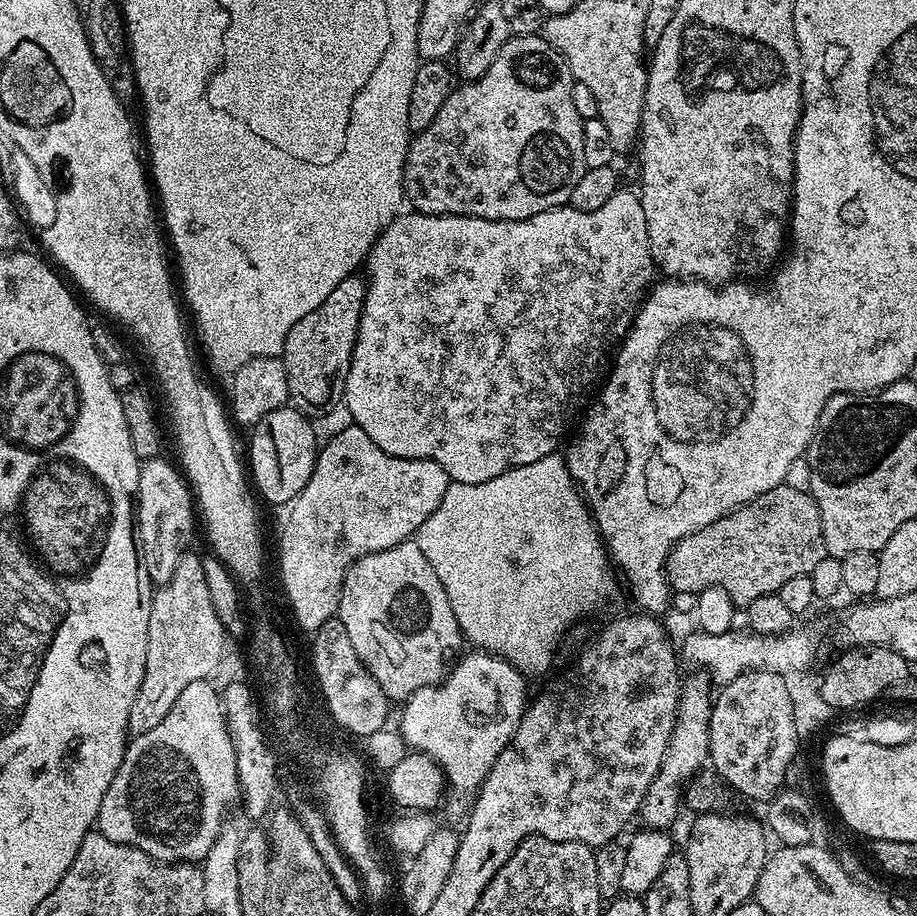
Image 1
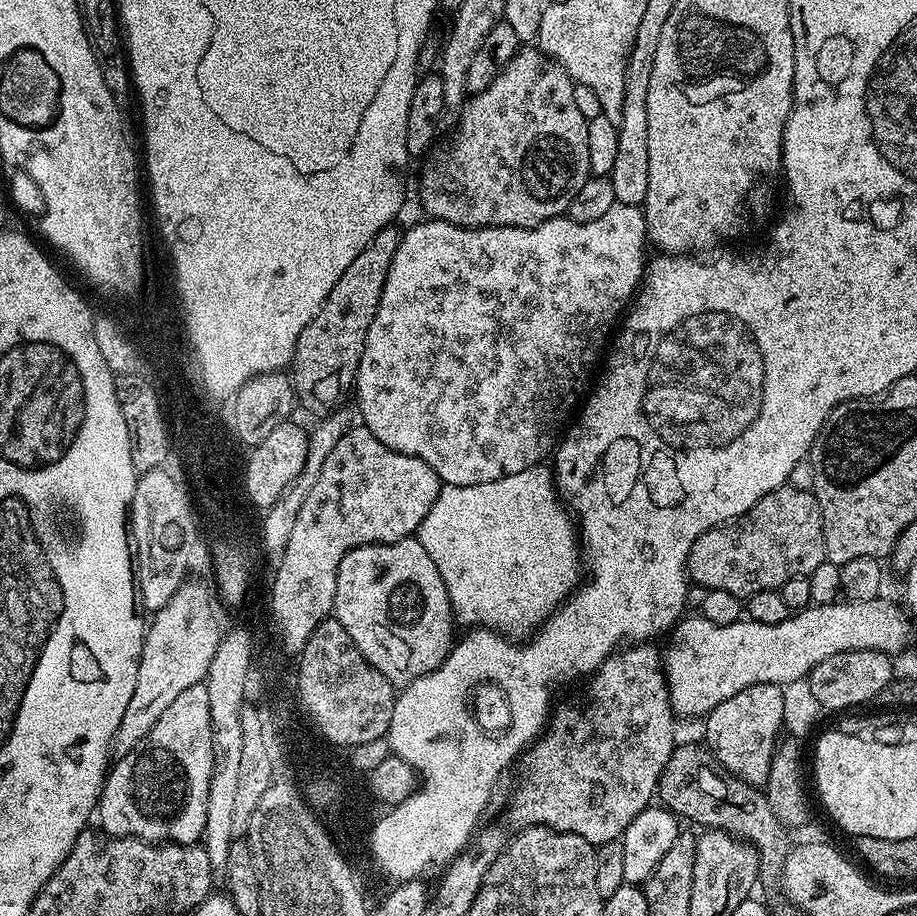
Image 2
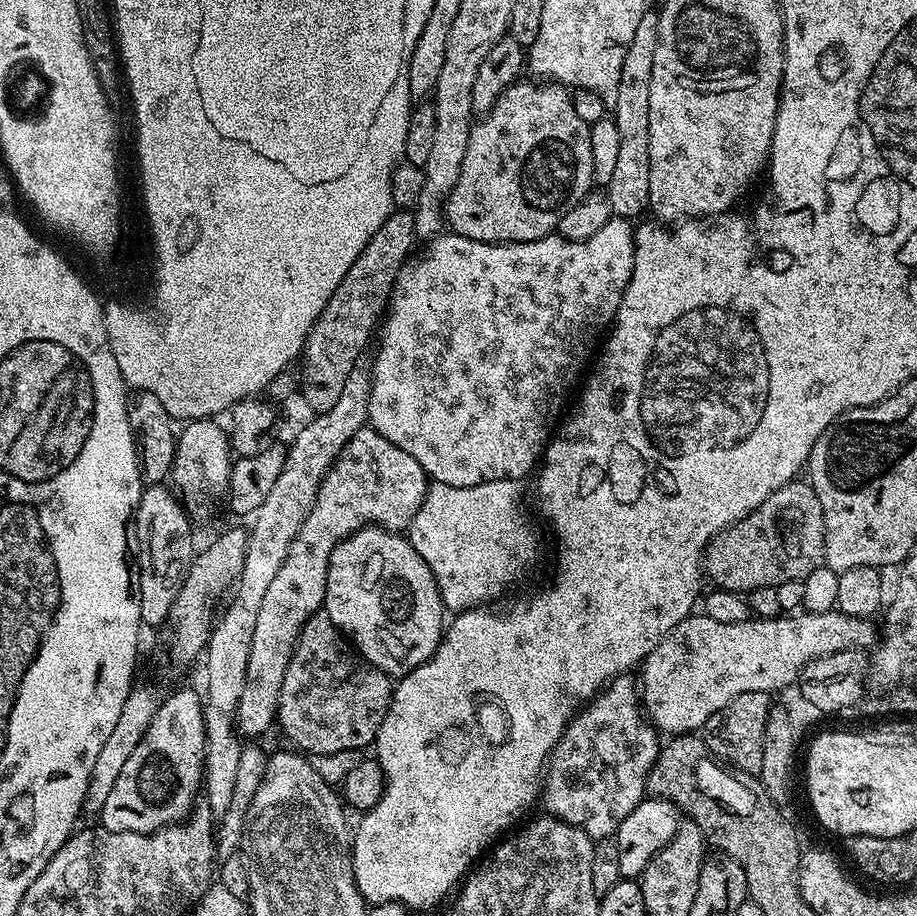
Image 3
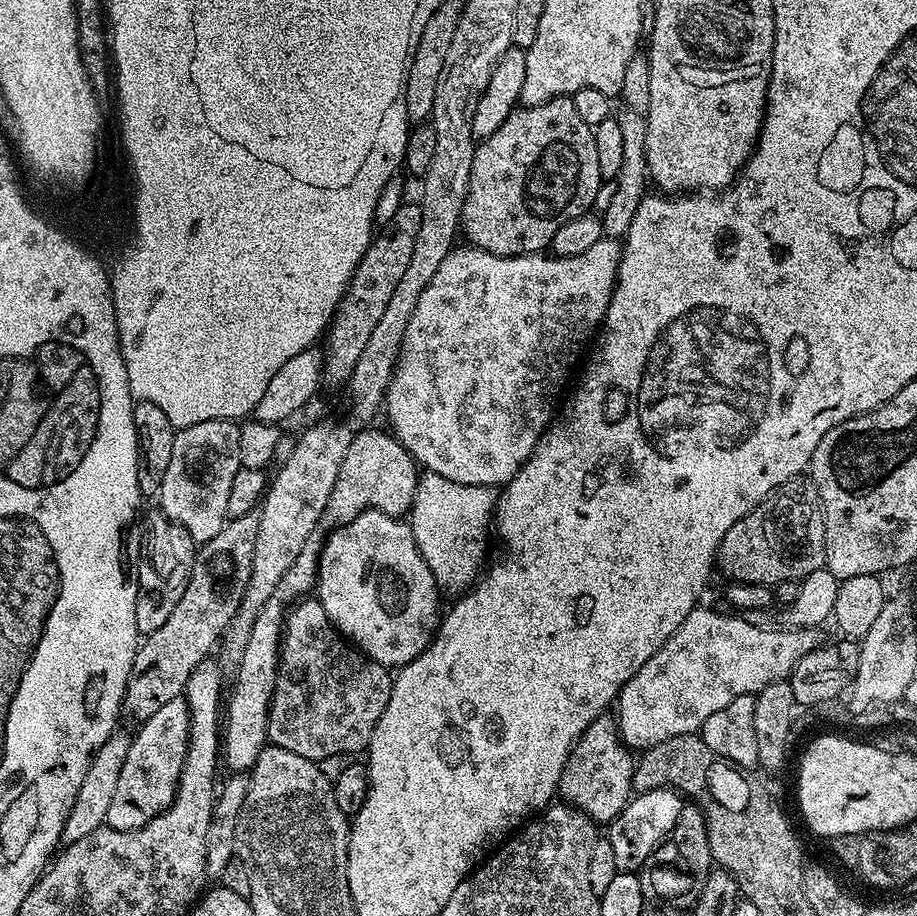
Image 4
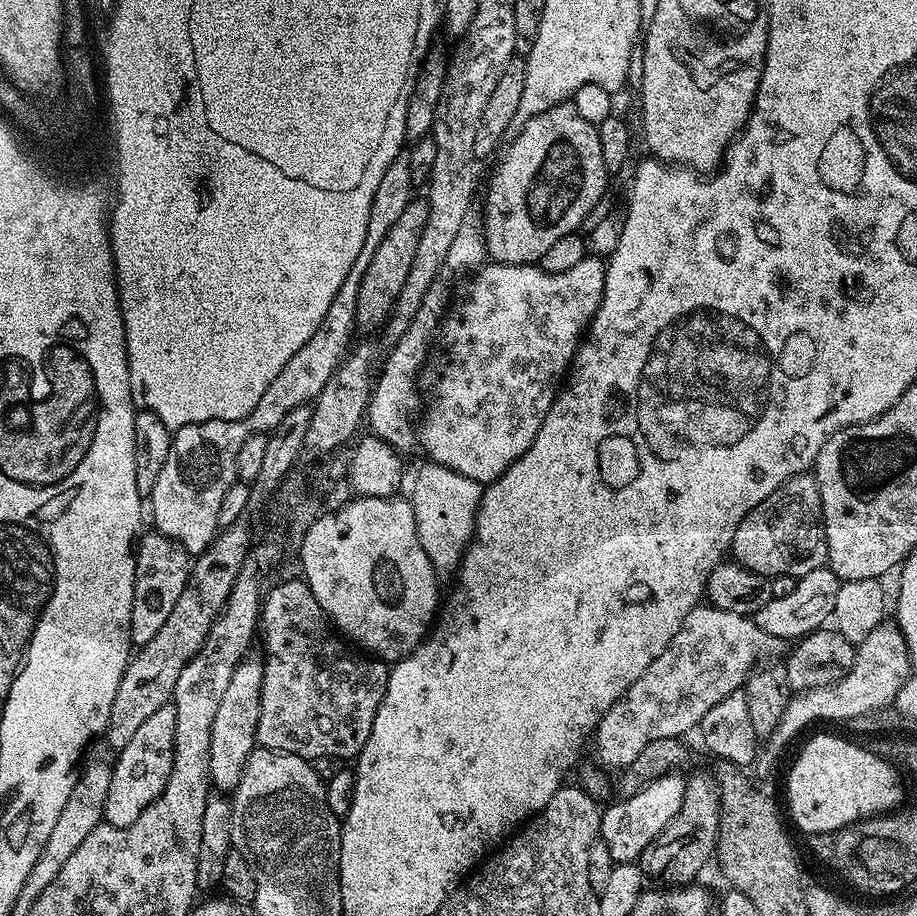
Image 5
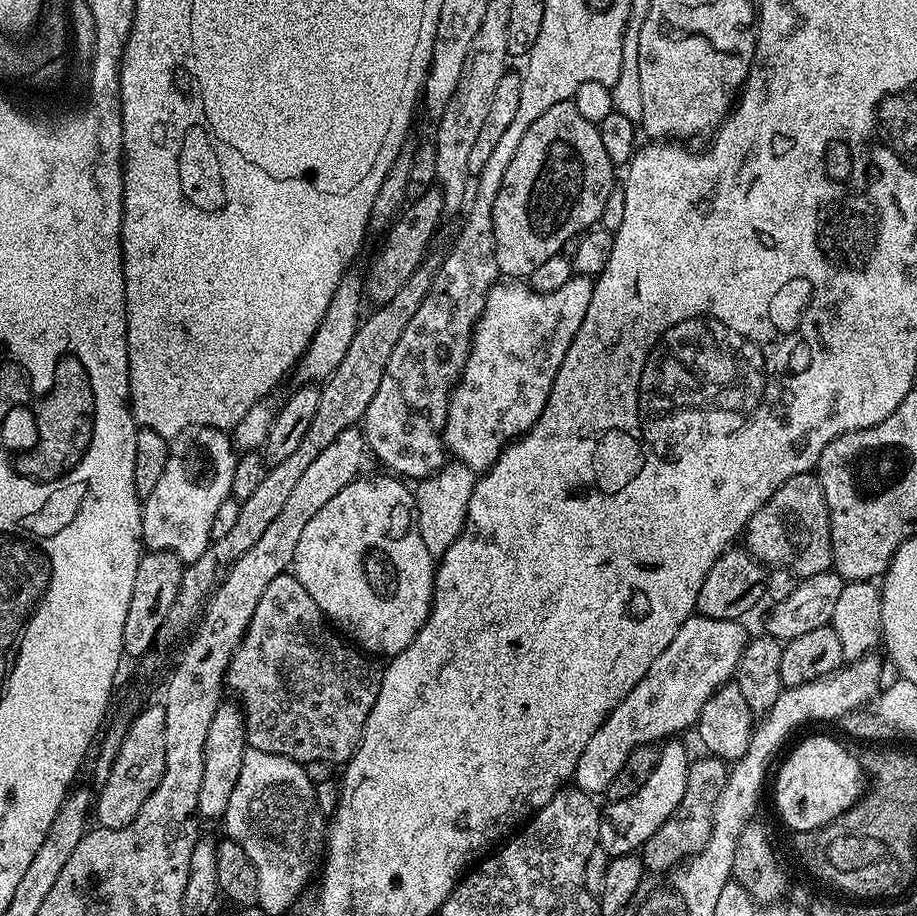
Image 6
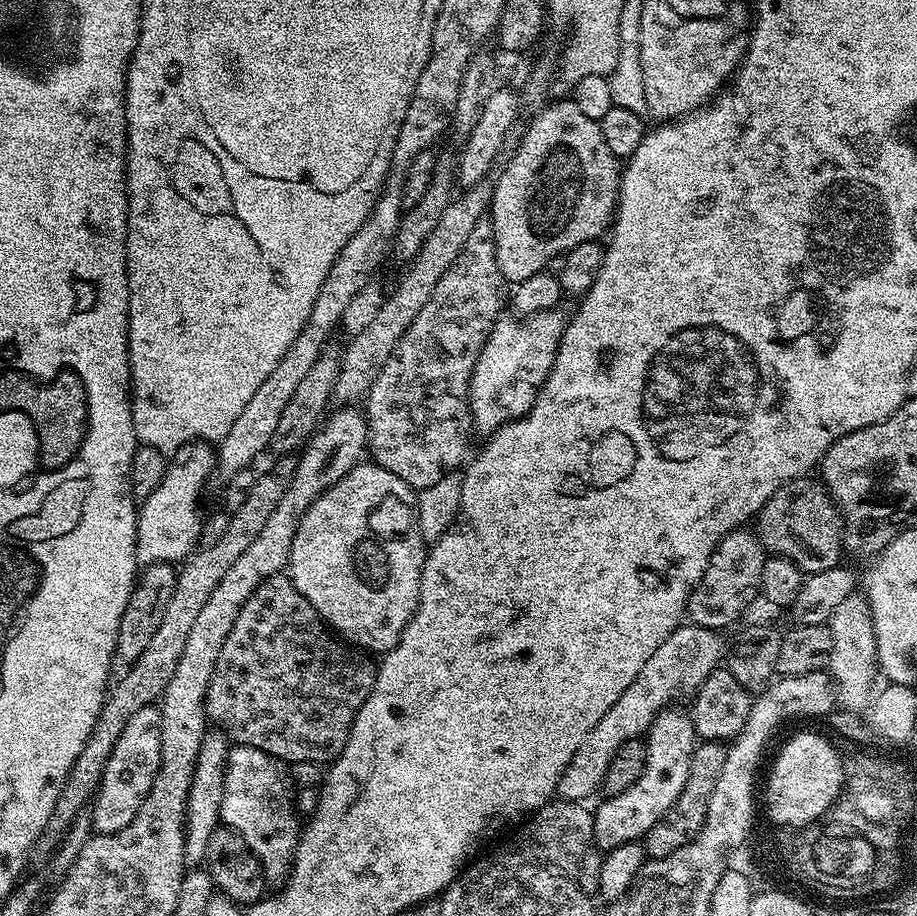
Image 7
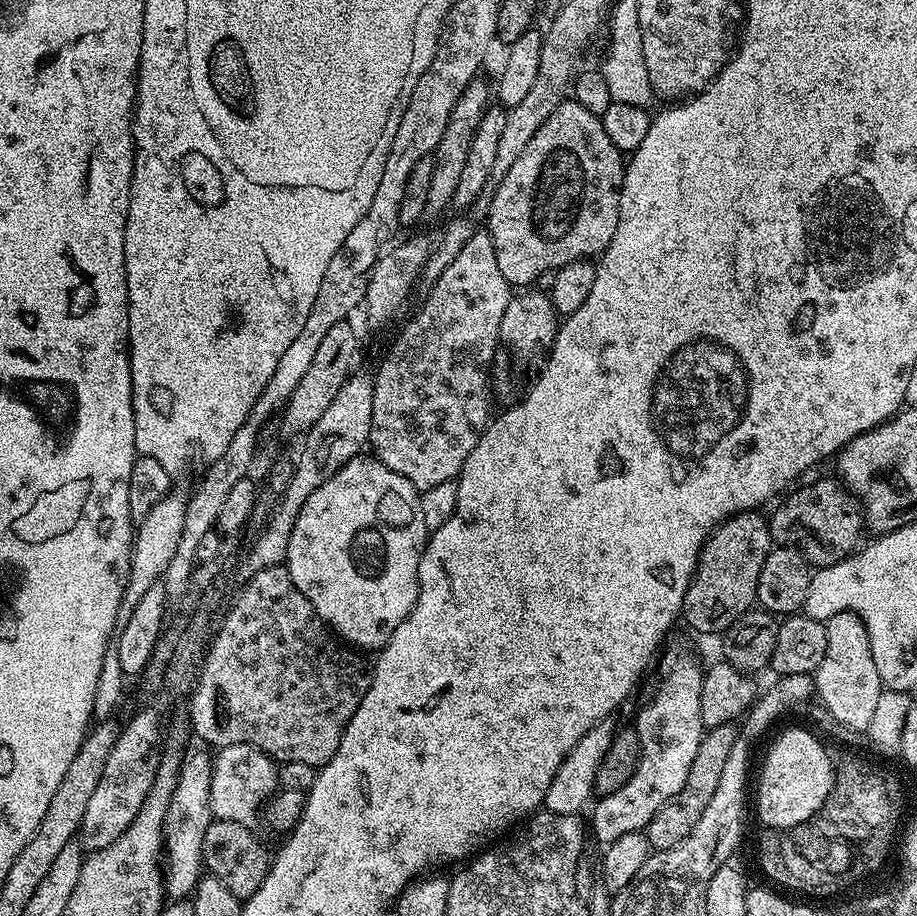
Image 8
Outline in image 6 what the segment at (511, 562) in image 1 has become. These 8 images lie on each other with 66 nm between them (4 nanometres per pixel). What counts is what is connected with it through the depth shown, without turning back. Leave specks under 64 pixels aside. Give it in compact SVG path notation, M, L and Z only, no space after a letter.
M459 462L445 463L433 476L427 476L425 480L415 485L414 495L416 498L416 517L418 518L418 530L422 534L422 542L426 542L426 550L430 550L433 558L443 556L444 551L449 548L458 537L464 525L468 523L468 507L470 506L470 494L474 490L477 473L466 465Z

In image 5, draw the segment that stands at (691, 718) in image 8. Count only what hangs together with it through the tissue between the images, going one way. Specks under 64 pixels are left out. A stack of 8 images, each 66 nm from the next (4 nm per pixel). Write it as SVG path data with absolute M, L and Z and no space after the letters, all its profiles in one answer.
M669 774L650 781L638 794L617 799L617 804L603 809L600 818L599 839L606 842L610 849L610 858L616 864L635 864L643 857L647 848L656 843L658 834L666 830L670 818L678 814L678 806L682 806L685 777L680 774Z

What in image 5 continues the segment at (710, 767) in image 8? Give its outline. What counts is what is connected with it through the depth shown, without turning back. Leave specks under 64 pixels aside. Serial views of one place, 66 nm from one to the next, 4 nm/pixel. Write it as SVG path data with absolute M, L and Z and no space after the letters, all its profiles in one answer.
M696 772L684 781L682 806L678 814L670 818L666 830L658 834L656 843L647 848L642 857L642 867L649 877L661 876L661 881L672 886L688 886L704 868L704 863L713 859L716 851L716 835L720 828L720 785L717 777Z

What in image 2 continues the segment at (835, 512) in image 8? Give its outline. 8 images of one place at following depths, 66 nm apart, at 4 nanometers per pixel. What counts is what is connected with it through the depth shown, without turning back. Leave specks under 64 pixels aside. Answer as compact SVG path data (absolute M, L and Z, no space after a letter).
M787 484L764 495L735 521L700 535L688 555L688 579L701 589L726 590L747 600L762 590L778 590L790 578L811 577L826 561L824 522L815 493Z

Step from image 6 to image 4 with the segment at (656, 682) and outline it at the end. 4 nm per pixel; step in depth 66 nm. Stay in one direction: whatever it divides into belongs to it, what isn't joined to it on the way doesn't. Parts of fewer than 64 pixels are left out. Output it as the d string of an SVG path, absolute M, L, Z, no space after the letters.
M697 606L693 612L686 614L682 626L670 634L654 658L650 658L650 662L646 662L646 666L642 666L642 670L638 670L638 674L622 686L614 704L614 719L621 739L629 748L643 750L666 738L699 733L706 718L710 718L714 710L722 710L722 706L734 702L734 698L751 696L774 682L788 680L794 666L798 666L810 650L820 647L822 643L820 628L759 628L743 615L723 616L704 607Z

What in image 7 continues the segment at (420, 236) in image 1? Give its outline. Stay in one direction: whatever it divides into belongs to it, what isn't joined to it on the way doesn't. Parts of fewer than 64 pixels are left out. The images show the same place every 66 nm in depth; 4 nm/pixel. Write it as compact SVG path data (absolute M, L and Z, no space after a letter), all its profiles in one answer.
M560 310L536 312L527 318L511 319L497 320L474 366L468 391L468 405L477 433L496 432L502 425L522 418L532 409L540 387L544 385L554 366L556 351L562 342L566 316Z

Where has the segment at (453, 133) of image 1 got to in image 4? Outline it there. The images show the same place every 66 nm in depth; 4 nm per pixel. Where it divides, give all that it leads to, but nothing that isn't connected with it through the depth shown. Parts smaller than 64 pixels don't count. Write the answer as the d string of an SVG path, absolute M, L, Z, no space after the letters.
M561 94L554 97L553 100L547 100L536 106L517 106L513 109L512 113L502 122L502 126L498 126L498 130L494 130L494 134L490 134L490 138L477 143L474 166L470 166L468 193L460 214L463 239L465 236L468 239L465 241L473 248L481 248L490 254L498 254L499 256L528 256L531 252L544 252L551 245L554 234L558 234L558 230L562 226L566 226L566 222L585 215L591 209L588 207L595 202L596 195L599 194L600 187L602 187L602 181L598 174L598 153L594 147L592 130L590 125L582 122L582 117L579 116L571 95L568 94Z

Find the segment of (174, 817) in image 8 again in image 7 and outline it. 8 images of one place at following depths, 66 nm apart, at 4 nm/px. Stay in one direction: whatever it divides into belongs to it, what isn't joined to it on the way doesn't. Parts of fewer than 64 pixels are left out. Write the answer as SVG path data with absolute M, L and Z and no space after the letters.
M205 731L202 746L198 746L198 758L194 766L194 778L188 791L188 805L184 815L184 859L189 865L200 866L205 863L207 842L217 828L221 827L220 807L224 793L224 771L228 765L230 741L223 731Z

